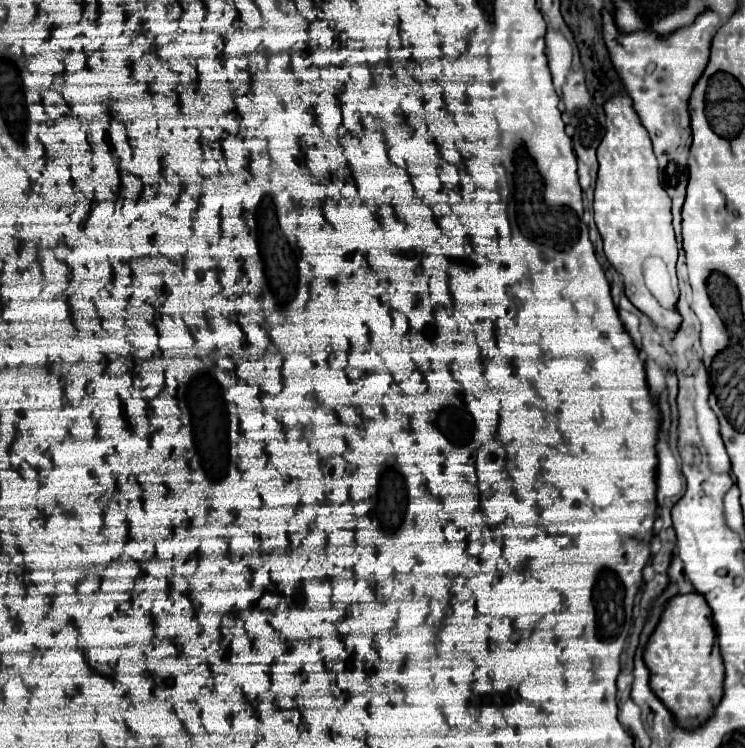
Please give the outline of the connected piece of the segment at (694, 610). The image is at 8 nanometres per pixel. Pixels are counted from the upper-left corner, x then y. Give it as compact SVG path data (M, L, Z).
M700 592L672 596L654 628L646 648L644 664L650 670L650 688L678 718L684 728L696 728L706 722L722 698L724 666L716 644L712 610Z

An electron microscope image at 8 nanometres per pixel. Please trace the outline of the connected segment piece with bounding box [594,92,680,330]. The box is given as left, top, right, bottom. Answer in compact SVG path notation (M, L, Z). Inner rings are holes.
M622 92L606 100L606 134L598 146L598 180L594 190L594 220L604 240L604 254L608 262L622 274L628 300L642 310L656 326L676 330L680 316L672 306L664 306L644 286L642 262L648 256L660 256L668 264L672 276L672 292L678 298L676 286L676 242L672 230L670 200L658 178L658 162L652 150L648 130L640 124L640 116L632 108L632 98Z

